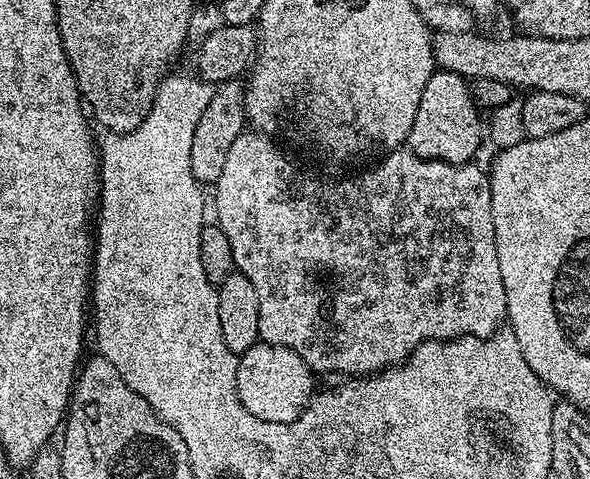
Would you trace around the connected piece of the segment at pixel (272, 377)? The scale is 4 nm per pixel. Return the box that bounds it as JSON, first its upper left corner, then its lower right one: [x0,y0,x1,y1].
[234,340,315,422]

